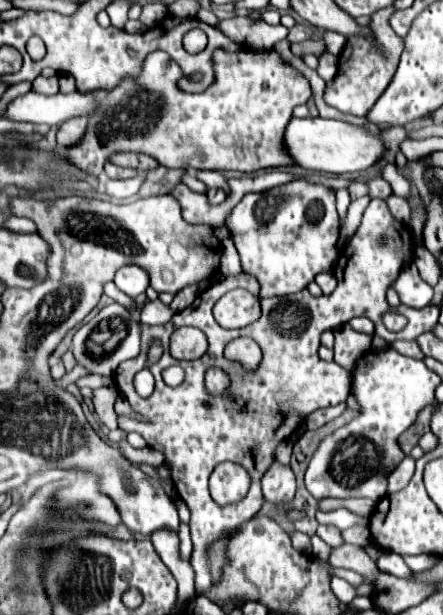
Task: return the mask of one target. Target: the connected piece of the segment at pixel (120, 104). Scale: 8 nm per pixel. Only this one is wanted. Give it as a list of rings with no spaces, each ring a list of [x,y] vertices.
[[[248,50],[238,54],[214,52],[214,68],[216,84],[212,84],[212,88],[204,90],[202,94],[184,94],[176,88],[176,80],[180,78],[178,64],[166,52],[152,52],[144,62],[140,80],[126,80],[120,84],[120,88],[114,88],[104,96],[100,112],[88,120],[84,140],[68,150],[68,158],[78,168],[94,176],[102,172],[108,154],[116,150],[144,152],[168,168],[256,172],[262,168],[296,166],[296,160],[286,148],[284,132],[292,118],[292,110],[298,104],[306,104],[312,96],[308,80],[286,64],[274,50]]]

